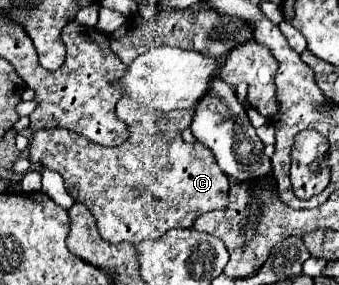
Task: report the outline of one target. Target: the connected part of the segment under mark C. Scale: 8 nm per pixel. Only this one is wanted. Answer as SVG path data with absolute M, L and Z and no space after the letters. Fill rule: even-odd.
M121 97L119 119L129 129L129 139L123 145L103 147L79 133L73 133L61 127L39 129L33 133L33 139L29 143L29 159L31 163L41 163L43 167L49 167L63 175L65 189L75 201L87 205L105 241L111 241L111 243L119 243L119 241L137 243L145 239L153 241L161 237L167 229L191 227L193 221L207 211L223 211L229 207L229 177L219 169L213 153L203 143L189 145L181 137L181 133L189 127L191 115L193 115L191 109L161 113L153 107L137 105L135 101L129 101L129 97ZM139 185L147 189L147 193L141 197L135 193Z

